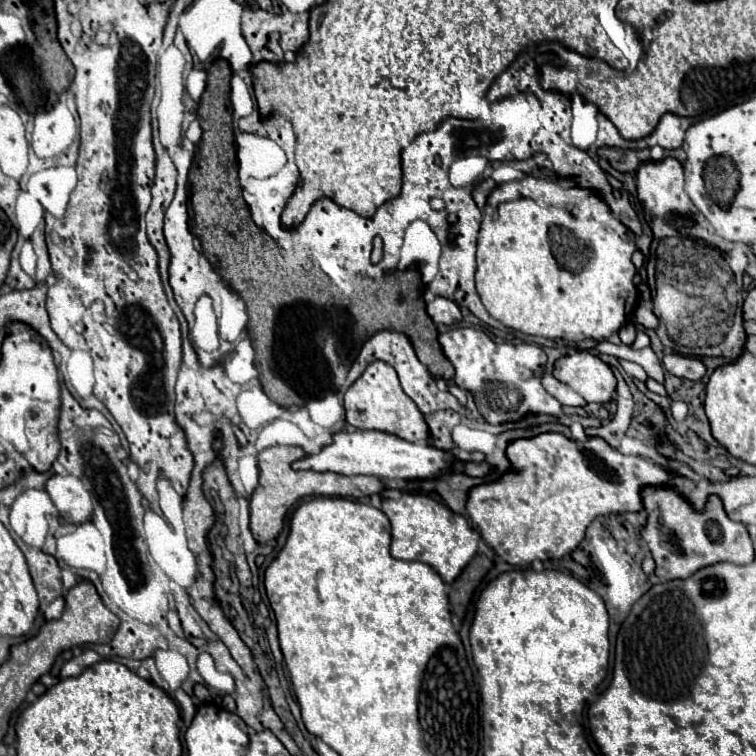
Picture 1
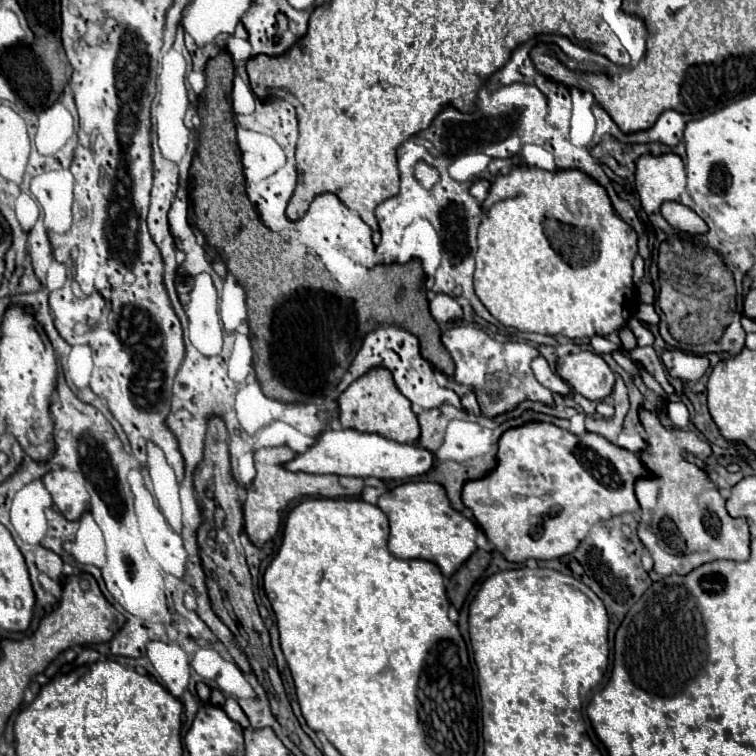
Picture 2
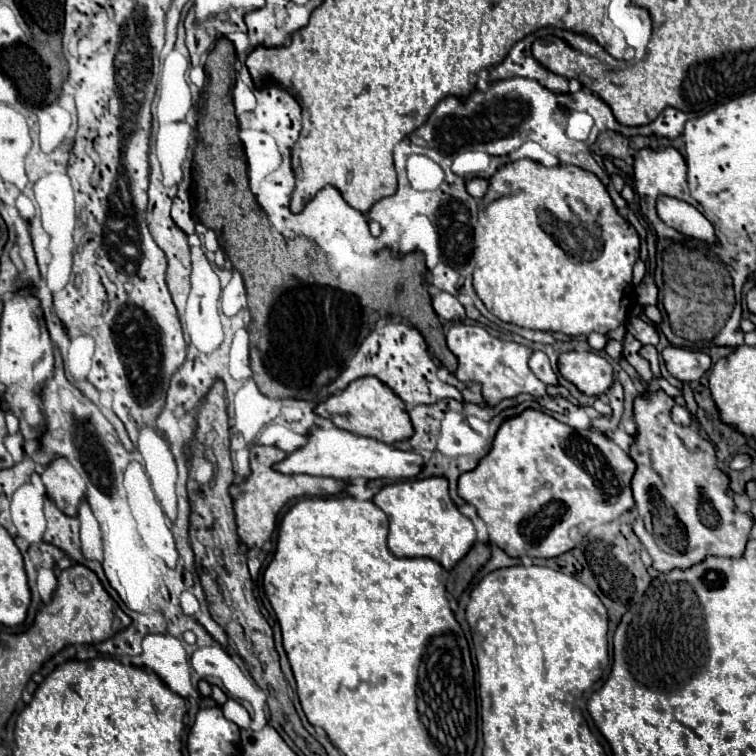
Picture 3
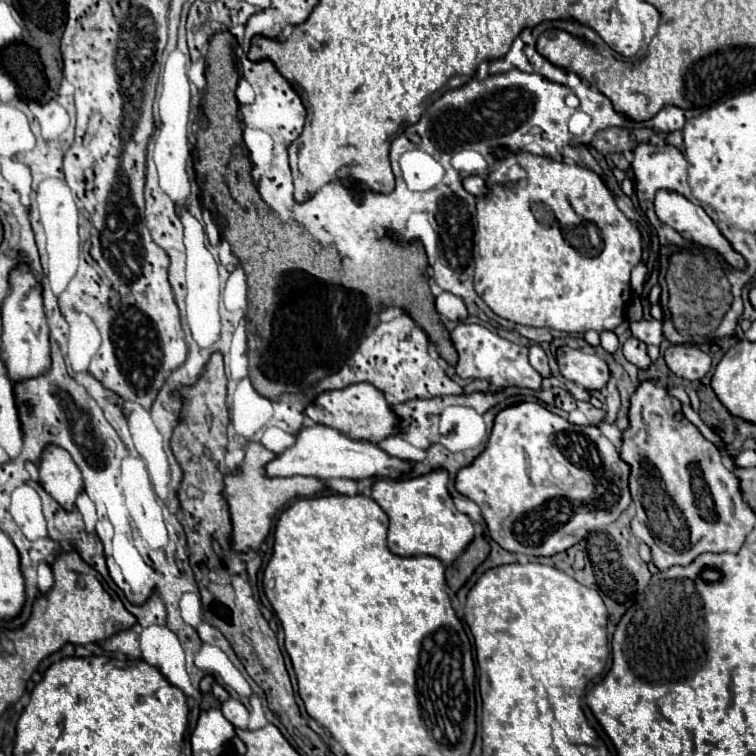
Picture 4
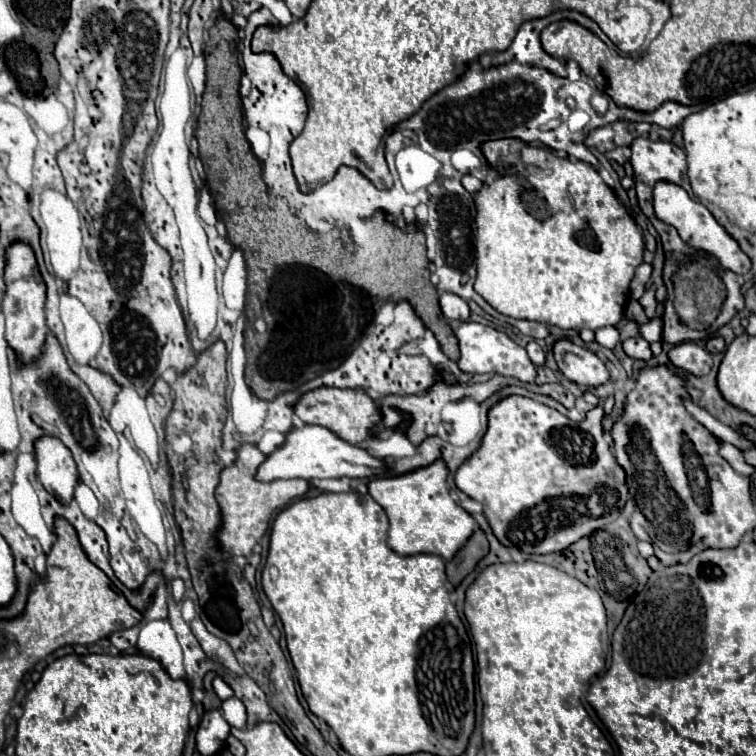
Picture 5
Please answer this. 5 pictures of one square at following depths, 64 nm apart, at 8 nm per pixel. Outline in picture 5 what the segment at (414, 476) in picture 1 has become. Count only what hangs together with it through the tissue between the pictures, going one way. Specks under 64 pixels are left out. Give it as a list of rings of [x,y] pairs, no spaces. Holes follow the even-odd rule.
[[[306,424],[302,428],[294,428],[288,432],[286,442],[272,452],[266,462],[258,468],[256,478],[262,482],[270,480],[280,480],[280,478],[304,478],[304,480],[314,480],[314,478],[376,478],[386,472],[386,464],[382,458],[370,454],[366,448],[350,444],[336,436],[332,430],[324,426],[312,426]]]

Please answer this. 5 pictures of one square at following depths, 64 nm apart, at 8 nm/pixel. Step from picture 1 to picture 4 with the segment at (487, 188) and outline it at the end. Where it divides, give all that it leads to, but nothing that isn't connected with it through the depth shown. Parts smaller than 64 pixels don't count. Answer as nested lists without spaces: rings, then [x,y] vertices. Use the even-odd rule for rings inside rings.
[[[468,176],[468,178],[464,178],[464,188],[472,196],[482,196],[486,192],[486,182],[480,176]]]

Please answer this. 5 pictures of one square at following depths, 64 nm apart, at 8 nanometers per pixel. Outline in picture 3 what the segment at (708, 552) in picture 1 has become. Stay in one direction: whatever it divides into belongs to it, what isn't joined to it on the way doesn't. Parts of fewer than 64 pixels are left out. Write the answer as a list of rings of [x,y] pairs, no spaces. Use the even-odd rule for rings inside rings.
[[[662,390],[654,392],[650,402],[646,402],[644,396],[638,396],[634,400],[634,418],[638,422],[638,432],[634,436],[630,456],[638,466],[636,476],[642,482],[640,492],[634,488],[634,500],[650,502],[652,540],[644,540],[644,544],[654,560],[652,566],[658,572],[670,572],[674,568],[686,570],[702,562],[706,556],[740,558],[744,556],[752,528],[750,516],[738,512],[732,498],[724,492],[728,476],[716,470],[714,446],[704,440],[696,428],[674,424],[670,418],[672,406],[674,400]],[[702,498],[708,500],[708,506],[718,516],[718,520],[704,518],[704,522],[712,526],[706,526],[702,522]]]

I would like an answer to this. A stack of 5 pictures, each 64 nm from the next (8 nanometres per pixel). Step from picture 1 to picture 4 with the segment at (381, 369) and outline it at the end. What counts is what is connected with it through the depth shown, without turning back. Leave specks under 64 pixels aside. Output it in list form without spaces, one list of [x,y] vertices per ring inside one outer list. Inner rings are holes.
[[[368,382],[350,384],[342,390],[320,394],[306,408],[306,416],[310,416],[318,424],[326,424],[330,428],[344,432],[354,440],[370,440],[372,444],[378,444],[382,440],[386,440],[388,436],[394,436],[400,430],[400,418],[390,408],[384,392]]]

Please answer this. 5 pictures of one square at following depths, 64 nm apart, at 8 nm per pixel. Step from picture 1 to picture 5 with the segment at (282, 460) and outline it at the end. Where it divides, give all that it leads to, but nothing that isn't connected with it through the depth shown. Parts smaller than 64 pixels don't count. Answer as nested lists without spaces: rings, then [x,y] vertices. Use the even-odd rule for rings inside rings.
[[[242,444],[238,448],[238,460],[230,468],[224,468],[220,474],[216,500],[222,510],[222,528],[218,530],[218,540],[222,548],[232,556],[250,556],[256,542],[268,530],[272,512],[286,506],[290,500],[304,496],[310,490],[310,482],[302,478],[258,482],[254,476],[258,466],[264,460],[266,460],[266,454],[262,454],[254,444]]]

